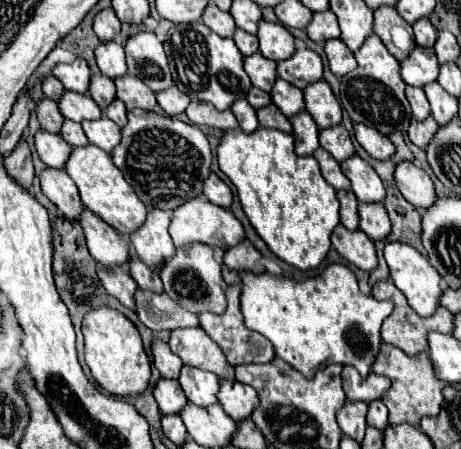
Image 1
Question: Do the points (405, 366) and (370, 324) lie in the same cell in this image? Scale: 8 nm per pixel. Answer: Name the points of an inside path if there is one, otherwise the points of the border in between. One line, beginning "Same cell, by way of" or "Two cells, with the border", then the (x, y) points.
Two cells, with the border (372, 372), (373, 365), (377, 360), (377, 355), (381, 350), (382, 342)

